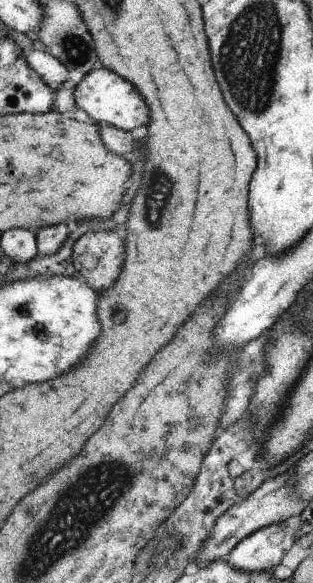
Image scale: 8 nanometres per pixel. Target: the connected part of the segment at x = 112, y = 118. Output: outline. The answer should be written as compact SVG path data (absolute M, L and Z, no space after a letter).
M105 69L90 70L75 84L73 99L77 108L84 110L89 119L96 124L106 124L122 130L132 130L146 124L146 106L142 98L132 90L128 80L118 78L115 72Z

